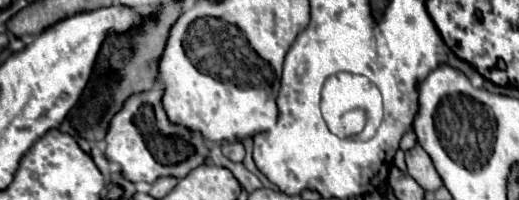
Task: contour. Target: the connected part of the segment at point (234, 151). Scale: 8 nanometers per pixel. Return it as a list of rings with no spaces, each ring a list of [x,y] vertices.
[[[221,143],[221,151],[231,161],[243,161],[245,157],[245,149],[241,143]]]

